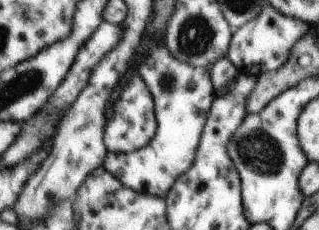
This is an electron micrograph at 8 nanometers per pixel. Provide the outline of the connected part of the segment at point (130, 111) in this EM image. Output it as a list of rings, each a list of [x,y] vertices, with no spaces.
[[[135,71],[130,76],[130,80],[124,84],[122,92],[118,94],[118,98],[112,106],[112,116],[110,116],[104,131],[104,144],[110,152],[129,153],[144,148],[152,140],[156,129],[157,120],[153,96],[139,72]]]

